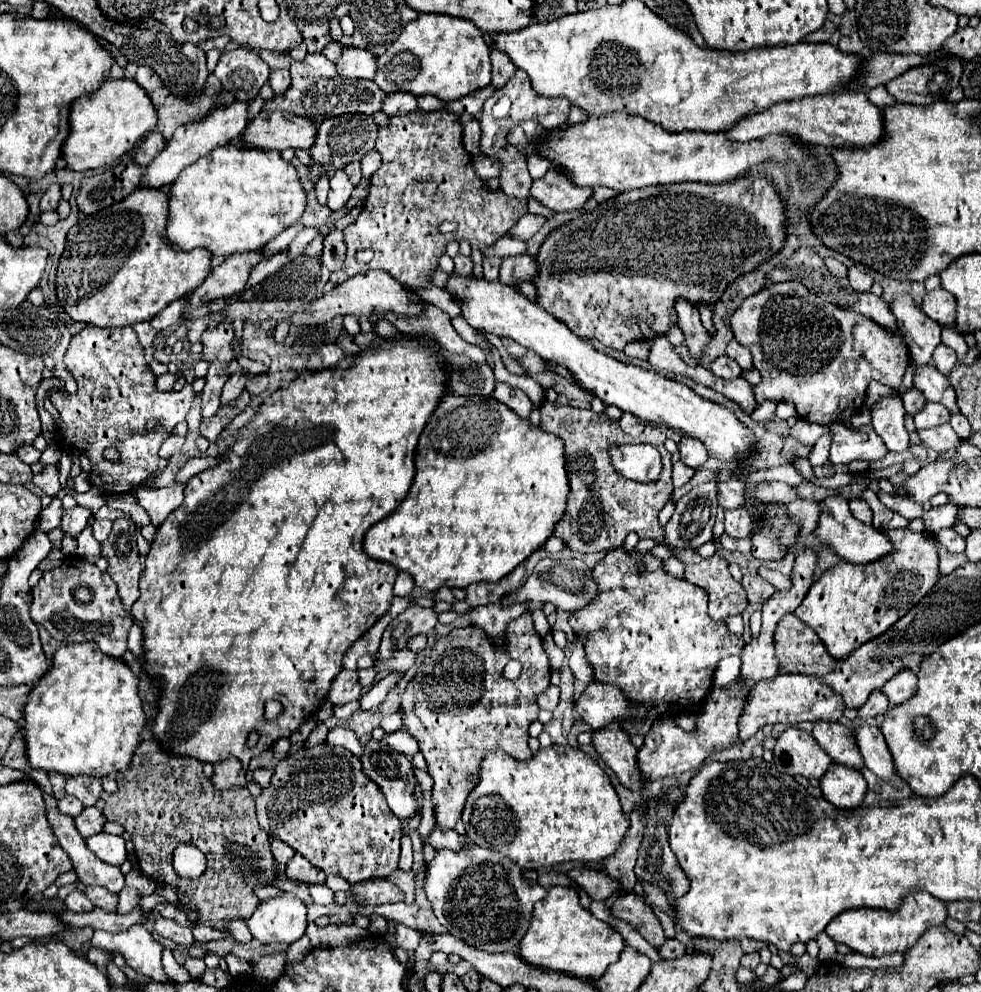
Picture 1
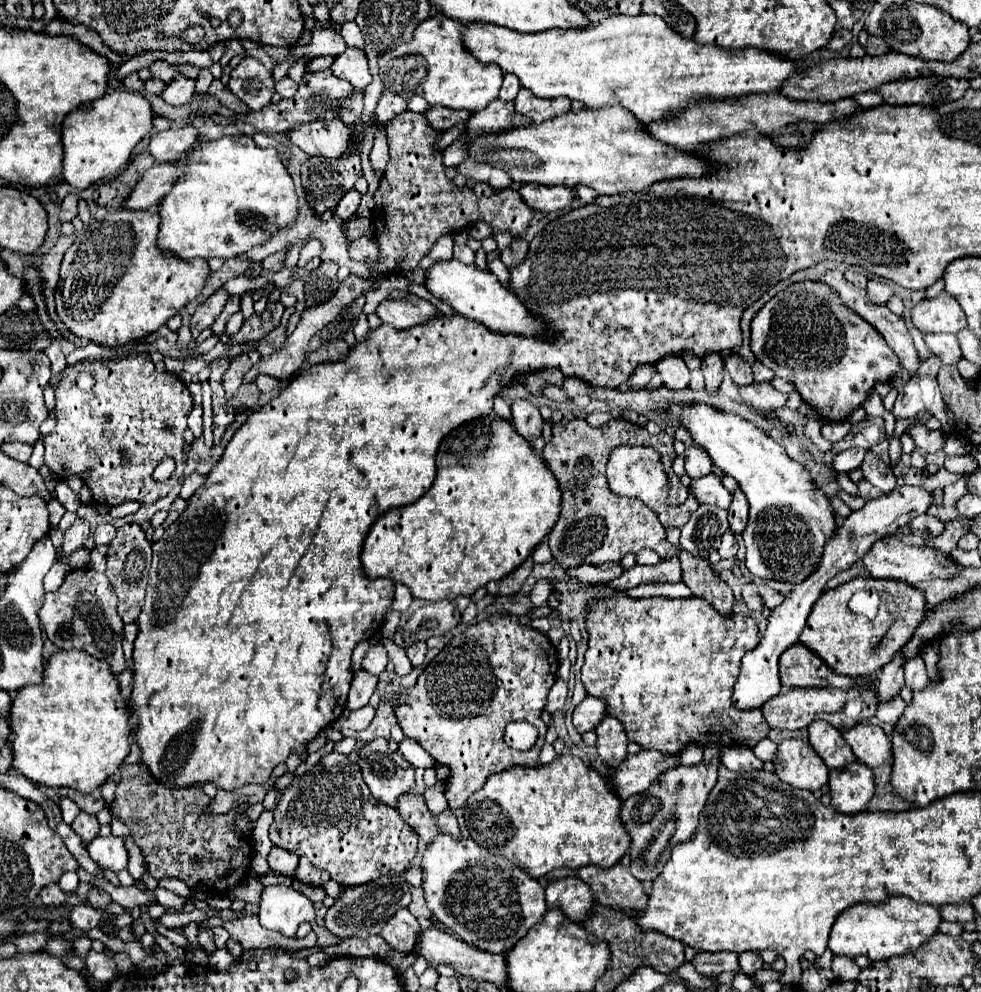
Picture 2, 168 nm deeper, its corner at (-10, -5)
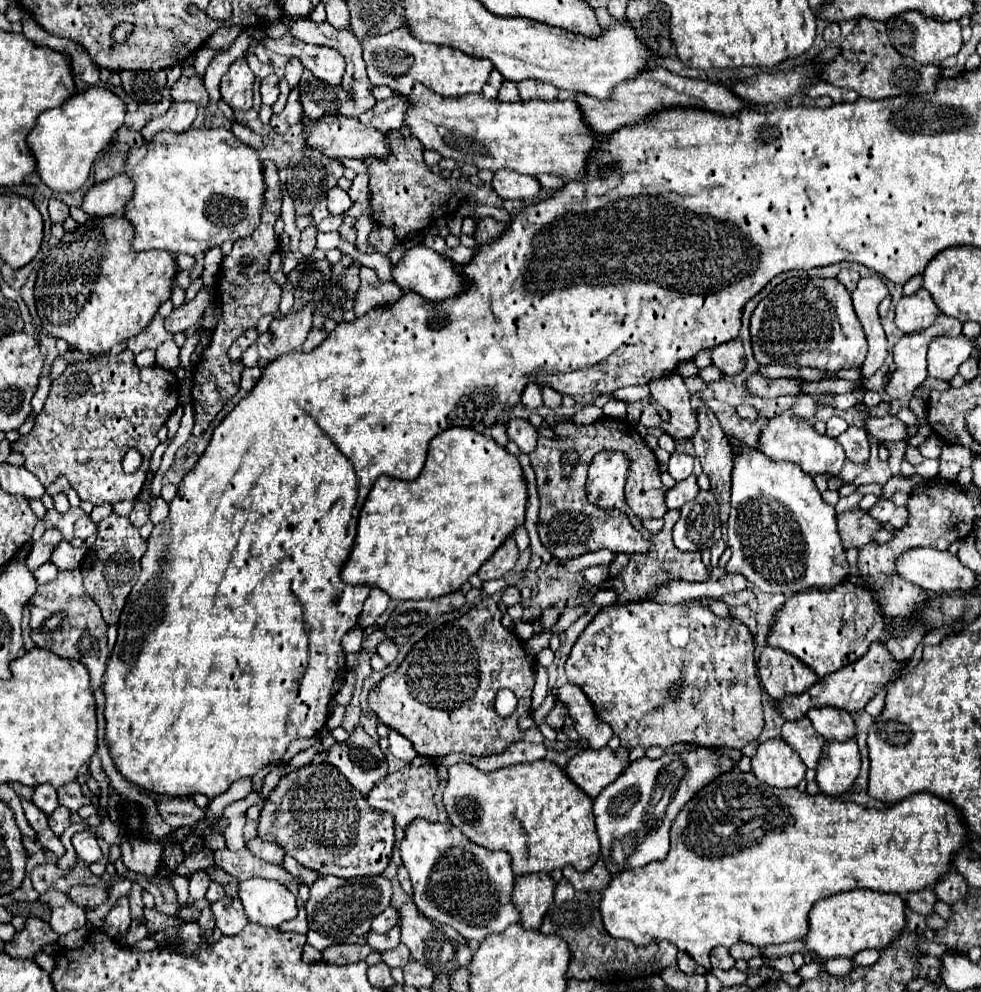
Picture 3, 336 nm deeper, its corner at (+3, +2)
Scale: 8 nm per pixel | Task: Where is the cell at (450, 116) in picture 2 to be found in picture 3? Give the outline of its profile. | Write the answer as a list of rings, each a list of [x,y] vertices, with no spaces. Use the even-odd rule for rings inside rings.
[[[392,95],[386,101],[378,101],[370,111],[362,113],[358,119],[360,119],[360,123],[386,133],[390,129],[400,129],[406,125],[404,117],[406,117],[408,109],[410,109],[410,103],[408,103],[406,95]]]

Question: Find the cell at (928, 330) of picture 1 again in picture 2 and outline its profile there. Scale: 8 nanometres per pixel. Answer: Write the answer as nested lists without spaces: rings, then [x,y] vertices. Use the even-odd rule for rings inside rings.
[[[925,334],[925,342],[943,364],[957,364],[961,360],[961,346],[955,334]]]

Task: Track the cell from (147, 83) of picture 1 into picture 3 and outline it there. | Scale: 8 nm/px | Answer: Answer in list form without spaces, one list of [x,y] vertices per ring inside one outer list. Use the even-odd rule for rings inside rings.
[[[194,75],[194,77],[180,77],[174,87],[168,89],[168,95],[174,99],[174,101],[192,101],[192,103],[198,103],[198,107],[208,107],[210,103],[210,97],[204,89],[204,81],[200,75]]]

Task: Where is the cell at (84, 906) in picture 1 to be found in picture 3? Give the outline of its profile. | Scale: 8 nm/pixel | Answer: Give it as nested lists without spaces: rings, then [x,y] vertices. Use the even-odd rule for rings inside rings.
[[[68,903],[68,905],[62,905],[62,907],[52,909],[50,927],[58,935],[66,935],[66,933],[70,933],[74,929],[80,929],[84,925],[86,925],[86,913],[76,903]]]

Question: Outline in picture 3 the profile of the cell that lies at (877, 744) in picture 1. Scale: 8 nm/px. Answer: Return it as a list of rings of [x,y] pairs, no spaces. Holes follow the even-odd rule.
[[[812,709],[806,713],[812,721],[814,729],[826,739],[826,741],[848,741],[856,739],[856,723],[850,717],[848,711],[842,709]]]

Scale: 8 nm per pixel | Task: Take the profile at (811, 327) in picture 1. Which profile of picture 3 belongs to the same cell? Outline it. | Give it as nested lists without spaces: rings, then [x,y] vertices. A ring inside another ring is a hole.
[[[790,277],[776,285],[754,309],[750,317],[752,351],[758,363],[780,363],[816,367],[836,373],[840,369],[862,367],[868,341],[852,309],[852,297],[836,279]]]

